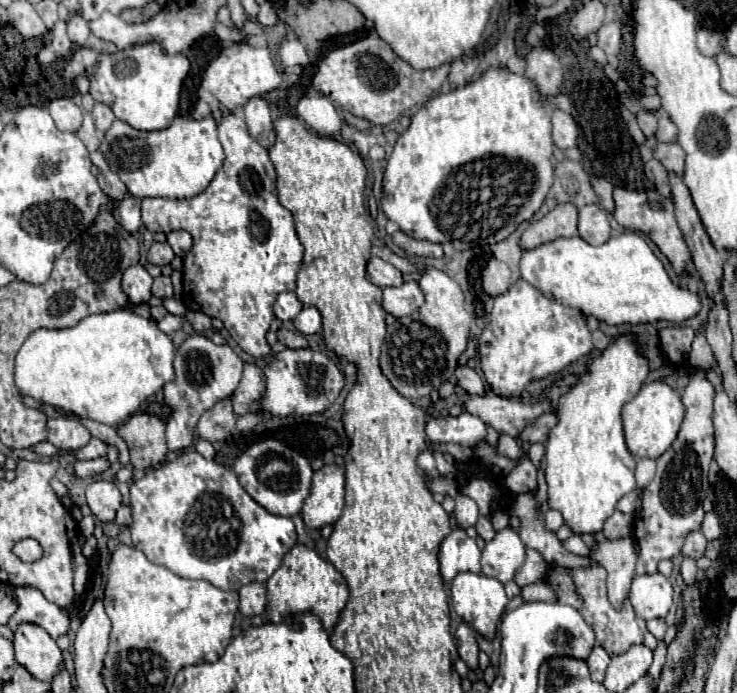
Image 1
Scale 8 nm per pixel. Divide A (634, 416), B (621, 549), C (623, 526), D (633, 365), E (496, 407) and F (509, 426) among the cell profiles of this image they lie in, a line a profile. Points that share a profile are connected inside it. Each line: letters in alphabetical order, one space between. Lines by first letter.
A
B
C
D
E F

